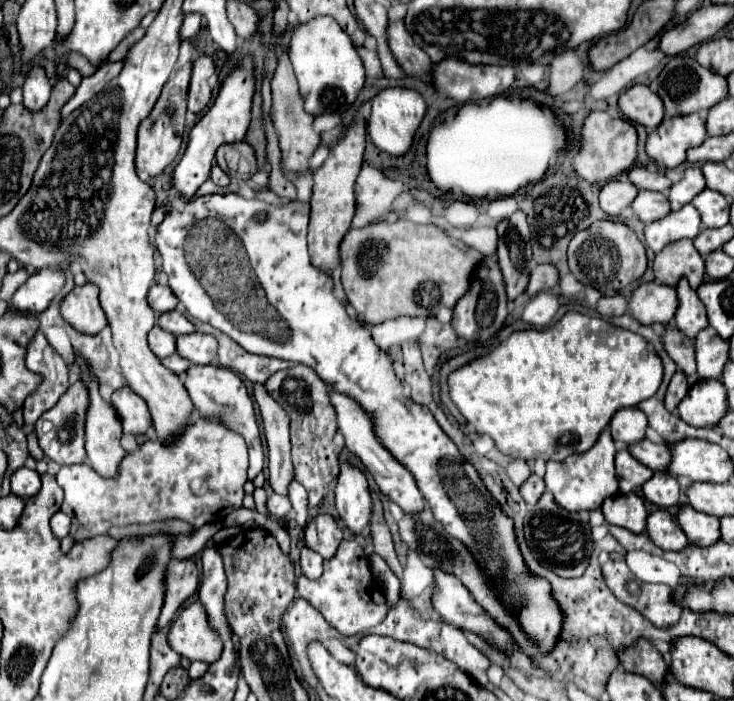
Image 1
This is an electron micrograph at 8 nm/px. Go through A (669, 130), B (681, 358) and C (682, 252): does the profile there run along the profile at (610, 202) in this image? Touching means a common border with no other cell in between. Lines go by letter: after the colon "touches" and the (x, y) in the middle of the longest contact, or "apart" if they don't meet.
A: apart
B: apart
C: apart

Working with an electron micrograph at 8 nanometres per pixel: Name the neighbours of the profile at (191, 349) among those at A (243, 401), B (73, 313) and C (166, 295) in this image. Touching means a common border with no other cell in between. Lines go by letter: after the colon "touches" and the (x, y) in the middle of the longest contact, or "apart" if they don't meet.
A: touches (203, 364)
B: apart
C: apart

